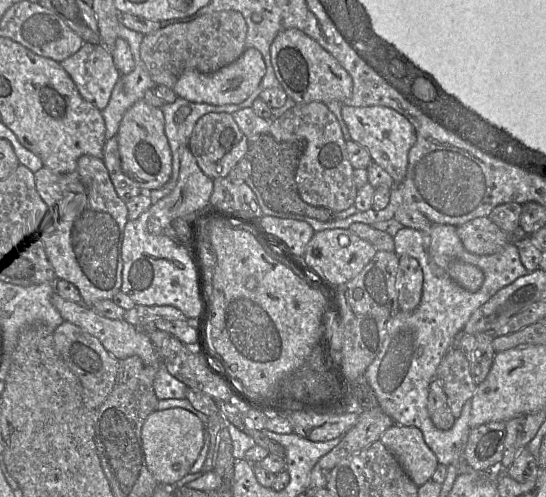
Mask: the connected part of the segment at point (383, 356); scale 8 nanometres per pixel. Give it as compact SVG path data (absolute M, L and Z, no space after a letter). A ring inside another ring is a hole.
M431 224L429 229L416 230L403 227L394 236L394 252L398 257L410 256L415 258L423 272L422 296L419 305L413 311L399 311L386 323L386 337L376 358L368 366L364 377L374 390L379 406L396 425L415 426L423 434L428 447L434 452L438 463L445 466L458 464L463 460L464 450L470 433L469 419L472 410L472 399L466 401L461 414L456 418L454 425L449 430L440 430L433 424L427 410L429 386L436 377L437 368L447 353L454 346L454 339L462 331L472 313L485 304L497 291L511 284L519 277L529 274L520 260L518 247L515 242L507 244L500 252L491 255L475 255L468 252L458 234L455 226ZM452 261L462 262L479 267L484 274L484 281L480 289L470 292L457 284L448 274Z

